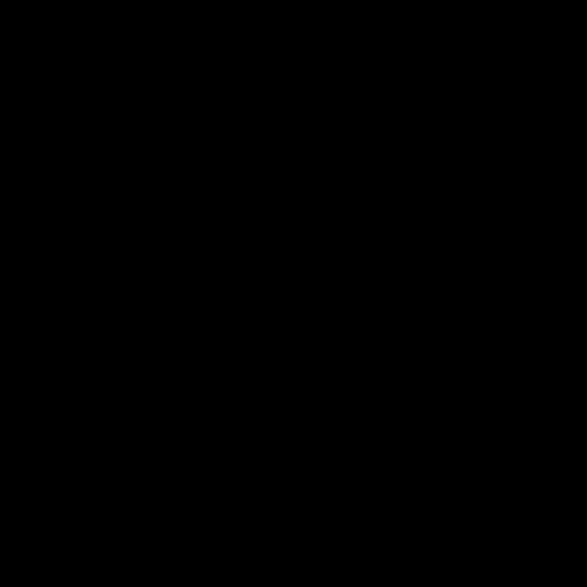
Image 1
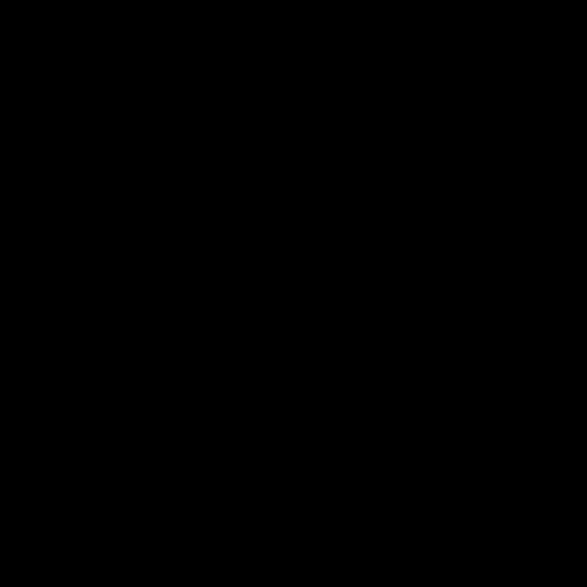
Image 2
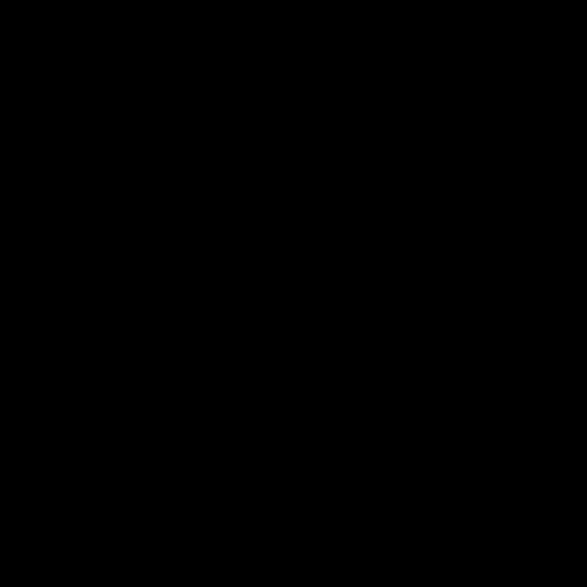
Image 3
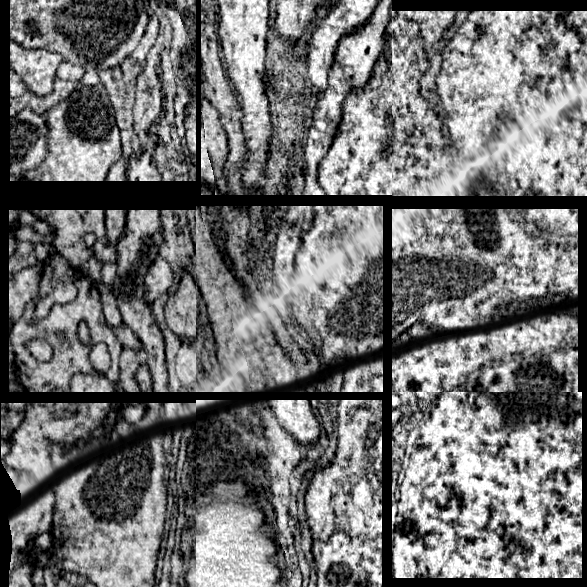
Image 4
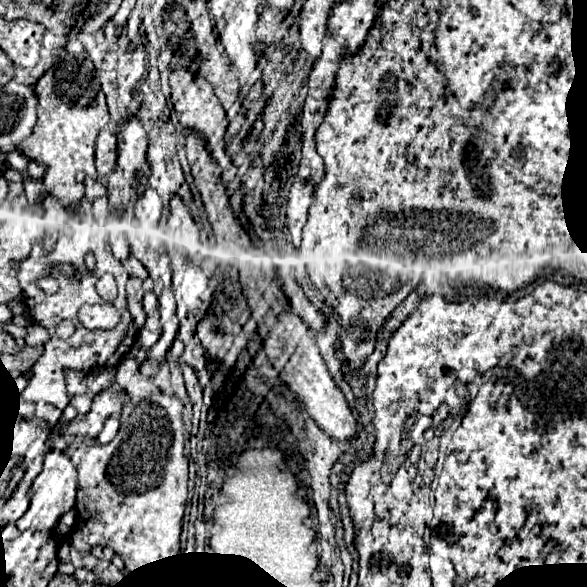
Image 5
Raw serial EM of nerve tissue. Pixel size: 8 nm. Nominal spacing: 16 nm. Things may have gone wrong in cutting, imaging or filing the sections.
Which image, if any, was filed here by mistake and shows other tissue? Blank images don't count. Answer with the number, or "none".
none

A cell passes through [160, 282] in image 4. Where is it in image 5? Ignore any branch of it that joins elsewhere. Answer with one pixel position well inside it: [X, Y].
[149, 209]

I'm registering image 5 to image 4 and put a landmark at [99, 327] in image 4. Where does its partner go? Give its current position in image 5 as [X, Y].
[105, 259]

